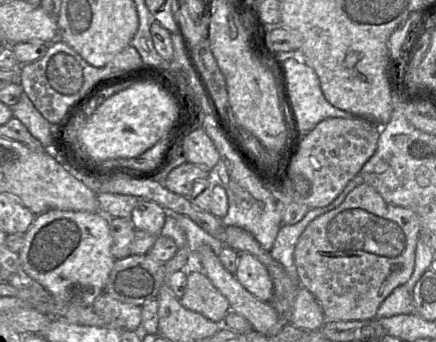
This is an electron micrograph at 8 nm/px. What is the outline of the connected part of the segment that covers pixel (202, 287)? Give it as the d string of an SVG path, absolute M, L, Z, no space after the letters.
M201 270L187 274L185 292L179 301L185 309L196 312L218 324L222 324L226 314L230 311L227 299Z

